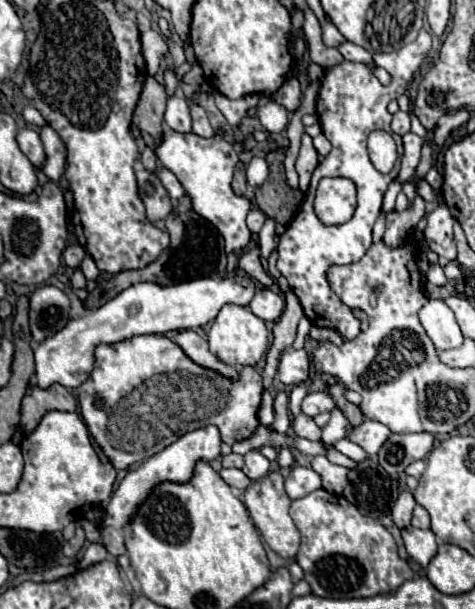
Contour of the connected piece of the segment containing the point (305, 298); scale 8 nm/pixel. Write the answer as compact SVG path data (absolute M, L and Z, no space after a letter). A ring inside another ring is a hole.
M420 31L418 39L404 45L402 49L398 51L392 51L392 53L376 53L376 59L374 63L384 67L384 69L390 69L390 75L392 75L392 81L390 85L380 85L378 79L372 75L372 71L362 65L362 63L352 63L352 61L342 61L340 65L332 67L326 71L324 79L322 79L322 87L320 87L320 93L318 93L318 101L316 101L316 111L318 111L318 121L322 125L322 133L328 137L328 141L332 143L332 151L318 163L318 167L314 169L314 175L312 175L312 181L310 181L310 187L306 191L306 197L298 209L298 213L294 215L294 219L288 223L286 231L280 235L280 243L278 243L278 271L288 279L292 291L296 293L296 297L300 299L300 305L304 309L304 315L318 315L318 327L330 327L334 331L338 331L344 339L354 339L358 333L360 333L360 319L354 317L352 309L346 307L338 295L330 289L328 281L326 281L326 271L332 263L344 263L342 259L360 259L368 247L372 245L372 225L376 221L376 215L380 213L382 209L382 197L384 197L384 191L388 189L390 181L396 179L400 170L400 160L403 155L402 137L394 135L392 129L390 129L390 121L392 121L392 115L388 113L386 105L392 101L392 99L398 99L410 79L412 79L412 73L420 67L420 63L424 61L424 57L428 55L430 51L430 35L426 31ZM376 129L382 129L382 131L388 131L390 135L394 135L394 140L397 146L398 161L394 165L394 169L390 173L380 173L376 171L376 167L372 165L370 157L368 157L368 149L366 149L366 139L372 131ZM322 177L348 177L356 183L358 187L358 207L356 207L356 213L354 217L348 221L348 223L342 223L342 225L334 225L332 229L326 227L324 223L320 223L320 219L314 215L314 209L312 209L312 203L314 203L314 193L316 193L316 185Z

